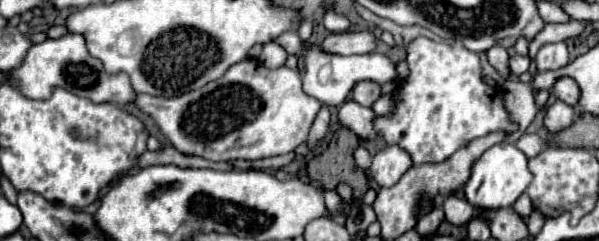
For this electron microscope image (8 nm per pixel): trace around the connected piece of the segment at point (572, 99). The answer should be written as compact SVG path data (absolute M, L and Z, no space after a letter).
M567 76L565 78L557 78L555 84L553 84L551 94L557 100L569 104L569 106L575 106L577 100L579 100L579 86L577 86L577 82L573 78L567 78Z

